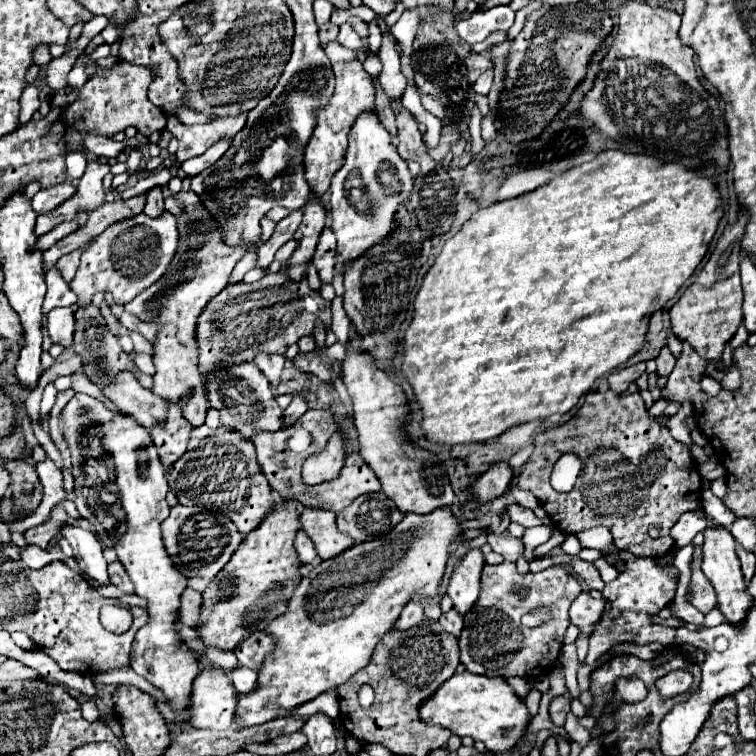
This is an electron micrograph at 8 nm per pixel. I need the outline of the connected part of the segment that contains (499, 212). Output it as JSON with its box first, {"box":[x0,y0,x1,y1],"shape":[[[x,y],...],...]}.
{"box":[402,150,724,444],"shape":[[[608,150],[598,154],[592,162],[580,164],[564,174],[558,174],[548,184],[498,202],[494,206],[478,210],[462,230],[444,244],[444,250],[428,270],[422,288],[416,296],[414,320],[408,326],[404,338],[404,364],[402,374],[412,384],[418,402],[424,410],[422,428],[432,442],[464,444],[464,442],[486,442],[498,438],[502,432],[516,424],[532,422],[536,418],[548,418],[552,414],[566,414],[584,392],[592,388],[596,378],[618,368],[628,358],[638,354],[644,346],[648,332],[648,318],[662,310],[672,300],[678,288],[694,274],[702,258],[706,256],[710,242],[716,234],[718,222],[724,214],[716,182],[708,176],[694,172],[703,166],[701,158],[694,158],[690,164],[665,164],[664,160],[648,154],[634,154],[622,150]]]}

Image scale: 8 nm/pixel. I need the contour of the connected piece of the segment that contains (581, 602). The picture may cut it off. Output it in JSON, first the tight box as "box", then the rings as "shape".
{"box":[570,592,604,662],"shape":[[[582,592],[570,606],[570,622],[580,628],[580,638],[575,641],[577,656],[584,662],[589,645],[589,638],[594,632],[594,624],[602,618],[604,600],[592,598],[588,592]]]}

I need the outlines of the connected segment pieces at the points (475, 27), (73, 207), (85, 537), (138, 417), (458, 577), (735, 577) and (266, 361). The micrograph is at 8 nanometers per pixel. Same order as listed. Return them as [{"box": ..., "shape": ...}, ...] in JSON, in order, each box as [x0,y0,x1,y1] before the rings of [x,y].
[{"box":[456,6,514,46],"shape":[[[496,6],[486,12],[476,12],[472,18],[462,20],[456,24],[458,36],[468,42],[470,46],[476,42],[486,40],[490,32],[508,30],[514,22],[514,12],[510,6]]]},{"box":[36,146,110,236],"shape":[[[82,146],[82,154],[88,160],[86,172],[80,178],[80,186],[72,198],[68,198],[60,208],[40,214],[36,218],[36,236],[42,236],[56,228],[62,222],[70,222],[78,216],[78,212],[92,212],[98,206],[104,204],[104,192],[102,192],[102,178],[110,172],[108,164],[102,164],[98,160],[92,160],[88,150]]]},{"box":[62,524,110,584],"shape":[[[68,524],[62,528],[62,536],[70,542],[70,546],[74,548],[74,558],[78,560],[80,568],[90,576],[94,578],[96,582],[100,584],[108,584],[110,578],[108,578],[108,562],[102,554],[102,546],[98,542],[98,538],[80,528],[80,526],[74,526],[74,524]]]},{"box":[102,372,168,428],"shape":[[[128,372],[112,376],[112,382],[102,388],[102,392],[118,408],[134,416],[134,420],[144,428],[160,426],[160,422],[164,422],[164,414],[168,412],[168,402],[152,394],[152,390],[142,388],[138,380],[132,378],[132,374]]]},{"box":[448,548,484,614],"shape":[[[478,548],[466,552],[454,566],[454,572],[448,584],[448,596],[452,598],[454,608],[460,614],[466,614],[474,606],[480,594],[482,568],[484,568],[484,554]]]},{"box":[702,528,752,626],"shape":[[[706,528],[704,530],[704,560],[702,560],[702,572],[712,582],[716,596],[718,596],[718,610],[724,614],[728,624],[740,626],[744,618],[748,616],[748,610],[752,608],[752,596],[746,590],[746,582],[740,570],[740,560],[736,556],[736,540],[732,534],[724,528]]]},{"box":[254,354,284,386],"shape":[[[256,354],[254,364],[260,368],[260,372],[268,378],[272,386],[278,386],[280,374],[284,368],[284,356],[270,356],[270,354]]]}]

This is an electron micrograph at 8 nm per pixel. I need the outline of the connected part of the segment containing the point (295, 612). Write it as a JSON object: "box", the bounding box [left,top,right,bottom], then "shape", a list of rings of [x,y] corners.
{"box":[236,508,460,728],"shape":[[[438,508],[426,516],[406,514],[404,520],[390,534],[378,540],[356,544],[348,552],[324,560],[322,564],[314,566],[308,574],[304,574],[292,598],[288,598],[286,612],[268,624],[266,632],[276,638],[276,650],[272,650],[272,654],[264,658],[264,668],[260,668],[258,672],[256,688],[240,696],[238,700],[236,714],[240,718],[240,728],[264,724],[268,720],[284,716],[284,712],[290,712],[292,708],[314,700],[318,694],[338,688],[340,684],[348,682],[348,678],[352,678],[360,668],[364,668],[368,664],[368,658],[372,658],[372,652],[380,638],[396,624],[406,602],[414,596],[436,596],[448,560],[448,548],[460,536],[460,532],[460,520],[452,514],[450,508]]]}

